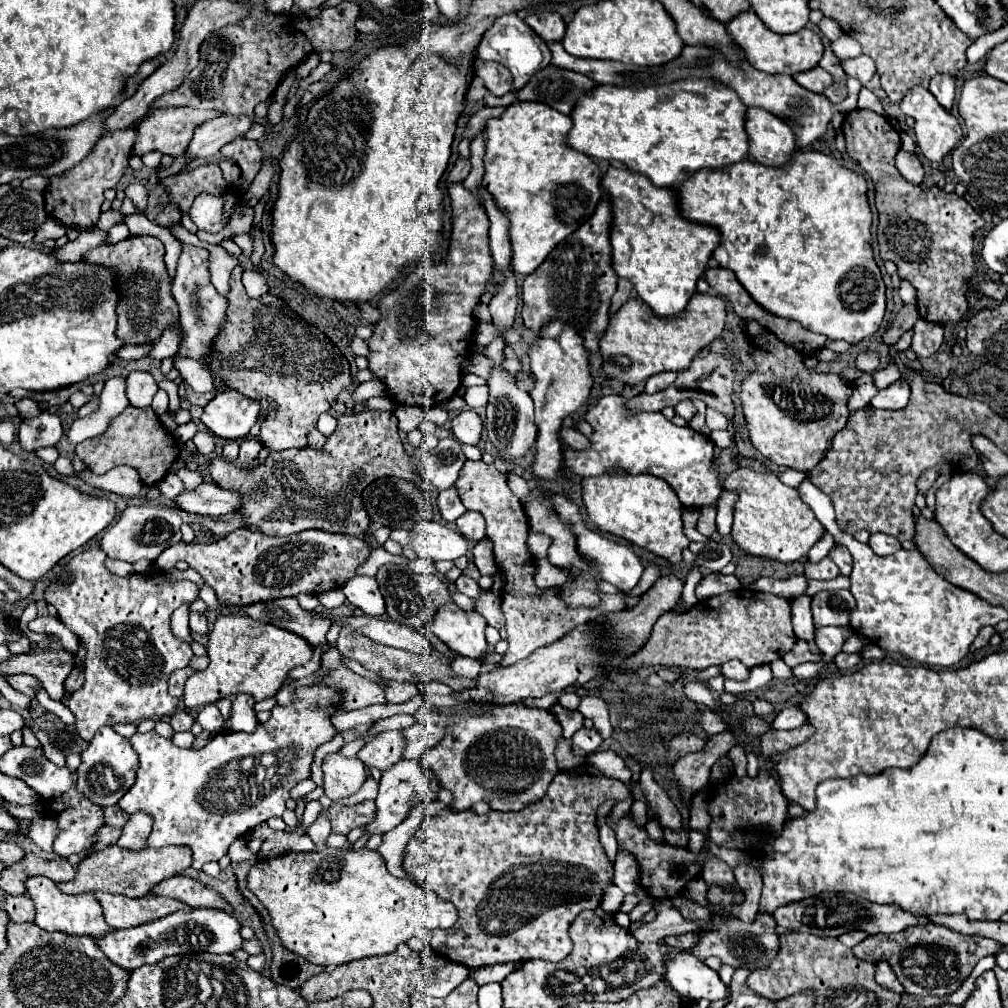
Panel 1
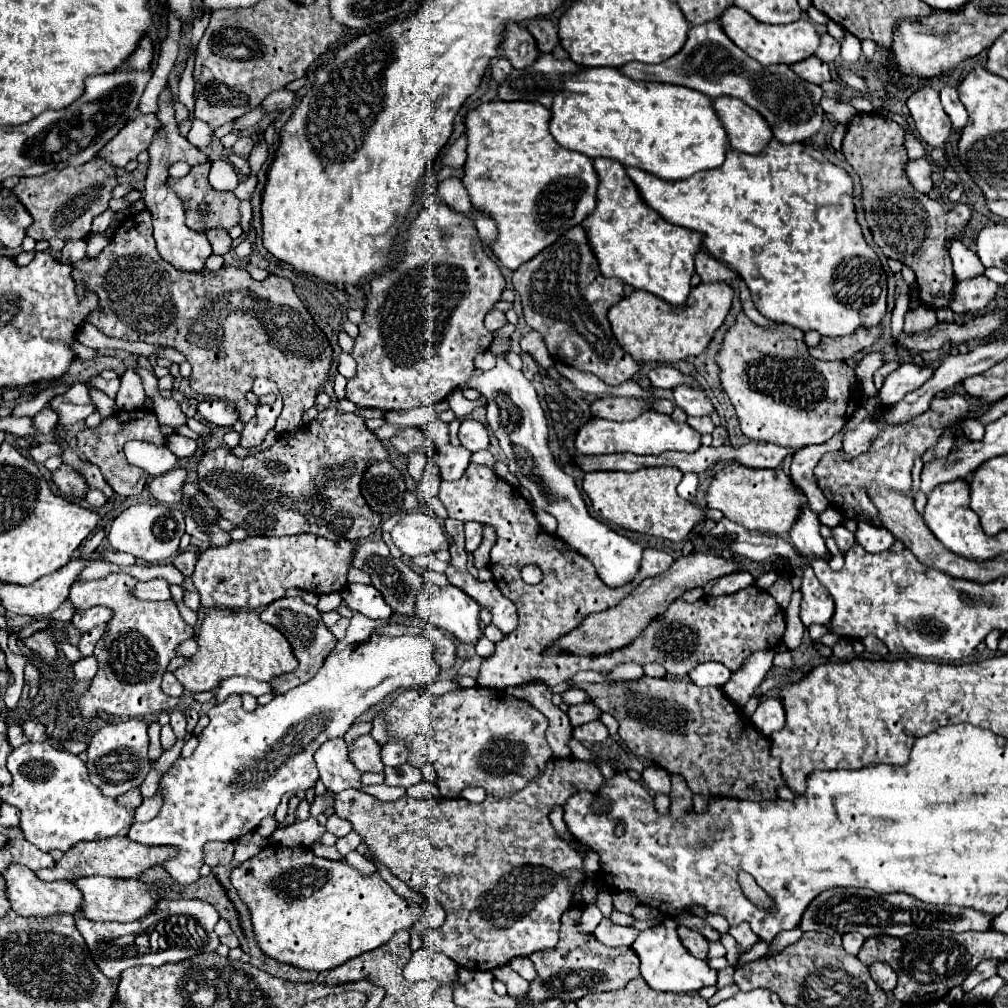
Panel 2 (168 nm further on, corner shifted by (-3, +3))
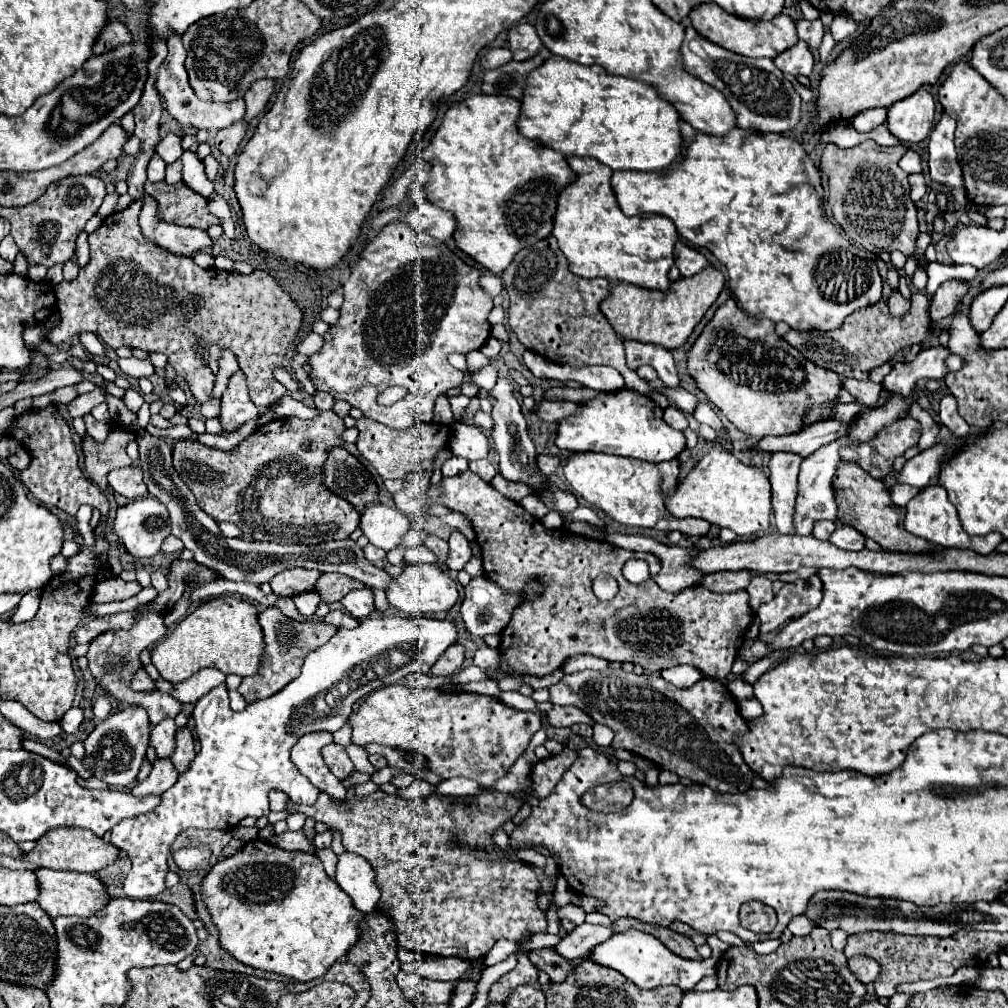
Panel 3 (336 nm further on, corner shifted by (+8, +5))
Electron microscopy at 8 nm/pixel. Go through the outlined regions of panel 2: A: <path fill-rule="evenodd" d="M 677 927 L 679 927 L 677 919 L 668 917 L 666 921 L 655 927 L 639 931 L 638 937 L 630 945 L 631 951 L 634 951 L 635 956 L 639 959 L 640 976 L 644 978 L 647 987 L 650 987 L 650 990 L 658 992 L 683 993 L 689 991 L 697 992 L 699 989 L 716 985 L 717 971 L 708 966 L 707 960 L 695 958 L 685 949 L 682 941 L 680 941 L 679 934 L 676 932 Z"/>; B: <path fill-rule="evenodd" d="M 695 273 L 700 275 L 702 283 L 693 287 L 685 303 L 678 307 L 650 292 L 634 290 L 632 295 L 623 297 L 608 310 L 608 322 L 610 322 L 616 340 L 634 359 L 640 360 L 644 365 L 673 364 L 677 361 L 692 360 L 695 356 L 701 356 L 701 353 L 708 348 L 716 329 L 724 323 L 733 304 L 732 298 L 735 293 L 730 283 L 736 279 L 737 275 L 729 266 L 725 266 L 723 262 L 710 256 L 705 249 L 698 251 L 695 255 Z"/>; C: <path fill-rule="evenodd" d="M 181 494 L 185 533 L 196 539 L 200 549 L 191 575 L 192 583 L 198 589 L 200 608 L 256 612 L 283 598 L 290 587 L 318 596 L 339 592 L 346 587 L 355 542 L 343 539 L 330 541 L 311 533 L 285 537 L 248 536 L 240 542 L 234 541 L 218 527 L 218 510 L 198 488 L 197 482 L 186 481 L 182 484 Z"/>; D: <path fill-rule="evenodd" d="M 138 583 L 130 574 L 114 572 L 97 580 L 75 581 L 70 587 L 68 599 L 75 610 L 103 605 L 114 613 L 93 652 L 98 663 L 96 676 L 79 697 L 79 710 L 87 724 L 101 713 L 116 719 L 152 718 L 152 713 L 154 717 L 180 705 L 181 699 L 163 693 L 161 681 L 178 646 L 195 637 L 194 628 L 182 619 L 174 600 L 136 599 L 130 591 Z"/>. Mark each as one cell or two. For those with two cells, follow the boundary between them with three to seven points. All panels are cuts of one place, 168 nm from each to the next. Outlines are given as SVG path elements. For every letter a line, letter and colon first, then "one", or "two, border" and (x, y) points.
A: one
B: two, border (702, 282), (724, 280), (729, 284)
C: two, border (230, 539), (223, 547), (213, 546), (200, 549)
D: one

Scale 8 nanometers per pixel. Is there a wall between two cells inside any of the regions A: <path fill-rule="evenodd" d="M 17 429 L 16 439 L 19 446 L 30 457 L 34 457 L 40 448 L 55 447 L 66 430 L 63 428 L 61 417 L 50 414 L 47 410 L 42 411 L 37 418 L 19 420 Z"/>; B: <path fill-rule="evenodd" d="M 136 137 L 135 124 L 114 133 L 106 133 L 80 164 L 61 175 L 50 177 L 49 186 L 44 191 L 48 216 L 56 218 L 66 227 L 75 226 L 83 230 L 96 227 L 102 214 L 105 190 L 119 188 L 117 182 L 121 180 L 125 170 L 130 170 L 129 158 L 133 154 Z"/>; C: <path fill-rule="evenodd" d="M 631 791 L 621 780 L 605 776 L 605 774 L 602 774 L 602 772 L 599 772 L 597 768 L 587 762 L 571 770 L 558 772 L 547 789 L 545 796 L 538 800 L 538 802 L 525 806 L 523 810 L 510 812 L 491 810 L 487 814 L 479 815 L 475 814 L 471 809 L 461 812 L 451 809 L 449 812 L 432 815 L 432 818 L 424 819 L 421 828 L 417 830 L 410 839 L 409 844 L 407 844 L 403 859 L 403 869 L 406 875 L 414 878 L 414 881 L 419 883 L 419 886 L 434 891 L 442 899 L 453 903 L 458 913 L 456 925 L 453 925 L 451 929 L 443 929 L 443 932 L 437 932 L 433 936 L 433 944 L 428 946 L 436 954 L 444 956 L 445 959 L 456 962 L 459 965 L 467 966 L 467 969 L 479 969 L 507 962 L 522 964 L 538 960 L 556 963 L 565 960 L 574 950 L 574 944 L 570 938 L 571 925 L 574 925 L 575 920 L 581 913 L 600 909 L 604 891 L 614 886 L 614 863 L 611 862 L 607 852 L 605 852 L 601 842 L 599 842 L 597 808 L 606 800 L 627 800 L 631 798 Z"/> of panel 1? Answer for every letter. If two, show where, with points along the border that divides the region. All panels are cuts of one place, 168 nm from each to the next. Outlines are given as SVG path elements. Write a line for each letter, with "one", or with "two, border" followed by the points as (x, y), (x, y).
A: one
B: one
C: one

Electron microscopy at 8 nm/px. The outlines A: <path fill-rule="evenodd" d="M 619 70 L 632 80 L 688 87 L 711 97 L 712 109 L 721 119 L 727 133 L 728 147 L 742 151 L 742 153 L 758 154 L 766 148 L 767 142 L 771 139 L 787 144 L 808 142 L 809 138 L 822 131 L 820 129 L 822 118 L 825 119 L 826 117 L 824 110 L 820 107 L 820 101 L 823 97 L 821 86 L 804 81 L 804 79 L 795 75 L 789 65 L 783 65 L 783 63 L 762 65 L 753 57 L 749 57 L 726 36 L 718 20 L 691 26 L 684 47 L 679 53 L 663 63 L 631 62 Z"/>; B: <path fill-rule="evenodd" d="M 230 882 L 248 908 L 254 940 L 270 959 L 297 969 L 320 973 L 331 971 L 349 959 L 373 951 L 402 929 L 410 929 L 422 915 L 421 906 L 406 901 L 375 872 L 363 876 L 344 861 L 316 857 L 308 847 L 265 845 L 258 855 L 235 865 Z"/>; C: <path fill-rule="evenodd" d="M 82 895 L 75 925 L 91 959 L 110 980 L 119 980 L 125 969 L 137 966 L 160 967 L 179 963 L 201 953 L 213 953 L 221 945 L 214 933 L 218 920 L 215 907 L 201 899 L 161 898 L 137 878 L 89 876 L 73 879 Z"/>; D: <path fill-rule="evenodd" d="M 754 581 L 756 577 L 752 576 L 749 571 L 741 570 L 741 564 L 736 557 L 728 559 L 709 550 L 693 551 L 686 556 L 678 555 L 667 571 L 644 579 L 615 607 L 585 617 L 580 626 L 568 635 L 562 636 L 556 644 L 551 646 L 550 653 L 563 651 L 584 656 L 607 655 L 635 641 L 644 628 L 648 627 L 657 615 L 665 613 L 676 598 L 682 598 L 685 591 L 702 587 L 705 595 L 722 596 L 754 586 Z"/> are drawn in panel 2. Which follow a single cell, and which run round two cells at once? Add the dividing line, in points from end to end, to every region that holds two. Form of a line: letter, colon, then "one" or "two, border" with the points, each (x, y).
A: two, border (711, 98), (722, 94), (740, 98), (762, 117), (769, 127), (773, 138)
B: one
C: two, border (160, 897), (145, 915), (127, 922), (89, 920), (79, 915)
D: two, border (740, 570), (718, 576), (710, 580), (703, 588)

